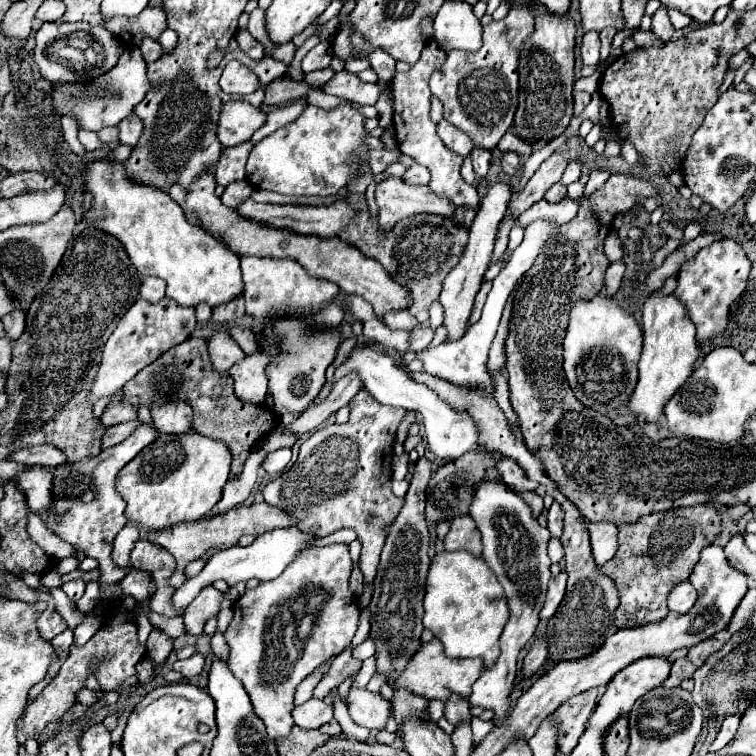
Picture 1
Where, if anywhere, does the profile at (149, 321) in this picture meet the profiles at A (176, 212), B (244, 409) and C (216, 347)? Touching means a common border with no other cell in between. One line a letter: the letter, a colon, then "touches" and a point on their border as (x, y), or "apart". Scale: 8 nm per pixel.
A: touches (178, 302)
B: touches (153, 362)
C: apart

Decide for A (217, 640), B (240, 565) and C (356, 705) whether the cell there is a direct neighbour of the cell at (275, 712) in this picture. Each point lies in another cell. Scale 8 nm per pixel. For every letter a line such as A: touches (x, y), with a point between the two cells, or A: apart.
A: touches (227, 646)
B: touches (285, 568)
C: apart

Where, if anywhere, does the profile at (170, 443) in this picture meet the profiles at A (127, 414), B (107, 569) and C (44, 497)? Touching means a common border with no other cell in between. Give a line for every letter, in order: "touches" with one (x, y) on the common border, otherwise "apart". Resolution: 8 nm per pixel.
A: apart
B: touches (122, 468)
C: apart

